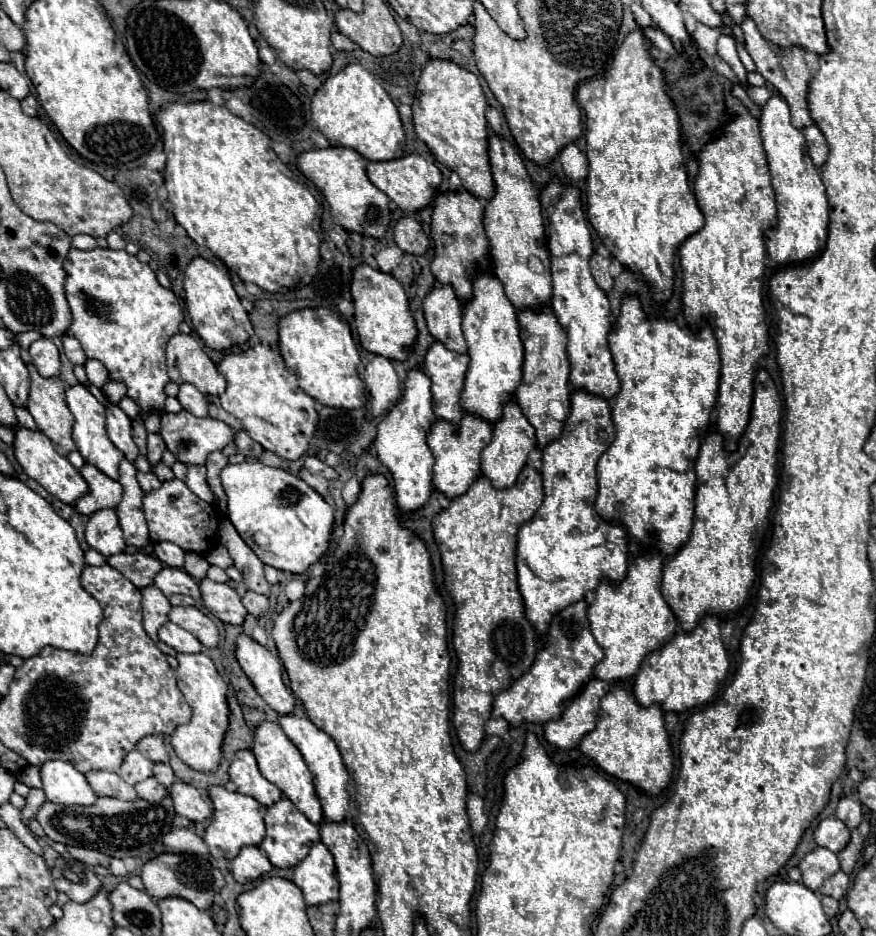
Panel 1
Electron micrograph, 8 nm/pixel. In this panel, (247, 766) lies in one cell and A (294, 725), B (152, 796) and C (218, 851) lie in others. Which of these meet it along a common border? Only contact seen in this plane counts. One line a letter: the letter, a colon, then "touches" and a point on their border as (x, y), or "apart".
A: apart
B: apart
C: touches (250, 796)

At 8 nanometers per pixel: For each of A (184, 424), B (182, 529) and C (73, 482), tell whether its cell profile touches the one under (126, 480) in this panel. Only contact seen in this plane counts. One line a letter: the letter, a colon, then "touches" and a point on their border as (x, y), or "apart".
A: apart
B: touches (145, 517)
C: apart

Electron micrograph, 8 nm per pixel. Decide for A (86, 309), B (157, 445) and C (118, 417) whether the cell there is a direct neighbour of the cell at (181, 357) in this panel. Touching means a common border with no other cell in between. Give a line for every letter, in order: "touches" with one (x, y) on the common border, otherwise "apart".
A: touches (165, 356)
B: apart
C: apart

